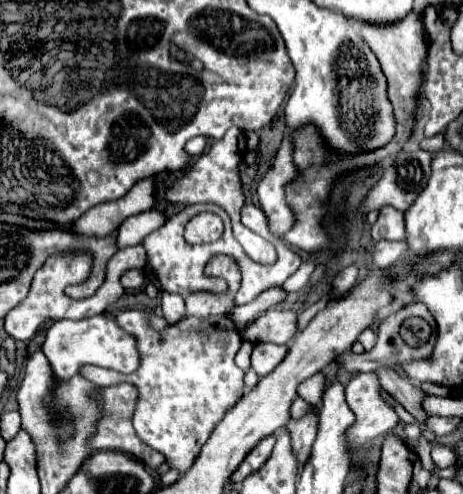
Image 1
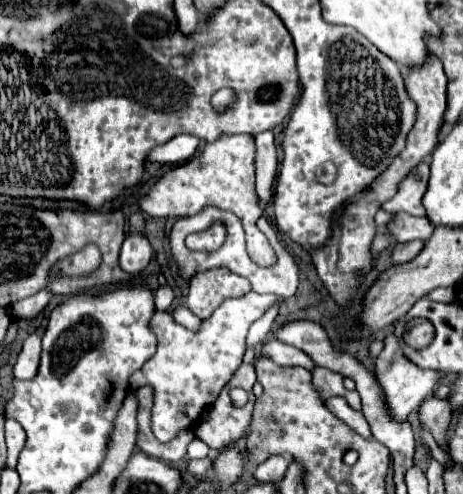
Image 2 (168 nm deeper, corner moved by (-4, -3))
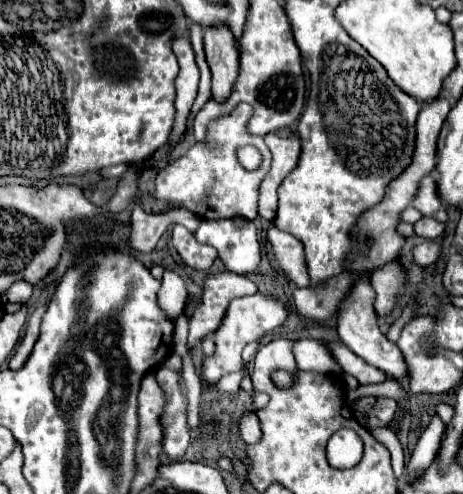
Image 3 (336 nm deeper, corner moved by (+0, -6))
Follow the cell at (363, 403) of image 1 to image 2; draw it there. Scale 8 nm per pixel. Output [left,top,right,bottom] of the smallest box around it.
[373,335,439,421]

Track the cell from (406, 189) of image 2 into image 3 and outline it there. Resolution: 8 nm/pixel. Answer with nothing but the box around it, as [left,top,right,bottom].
[413,172,447,222]

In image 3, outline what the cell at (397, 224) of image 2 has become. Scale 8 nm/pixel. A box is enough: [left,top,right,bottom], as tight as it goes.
[415,218,445,240]

